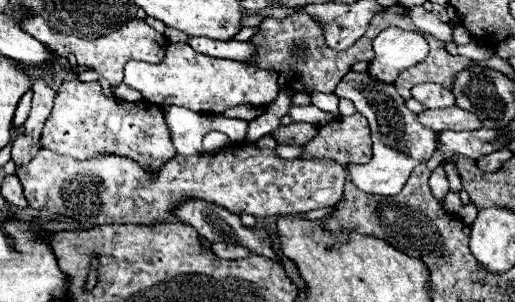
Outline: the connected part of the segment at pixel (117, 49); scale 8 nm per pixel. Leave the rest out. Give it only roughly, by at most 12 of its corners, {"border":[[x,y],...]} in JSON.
{"border":[[42,16],[22,30],[118,86],[130,60],[162,62],[168,40],[132,18],[96,40],[64,36]]}

